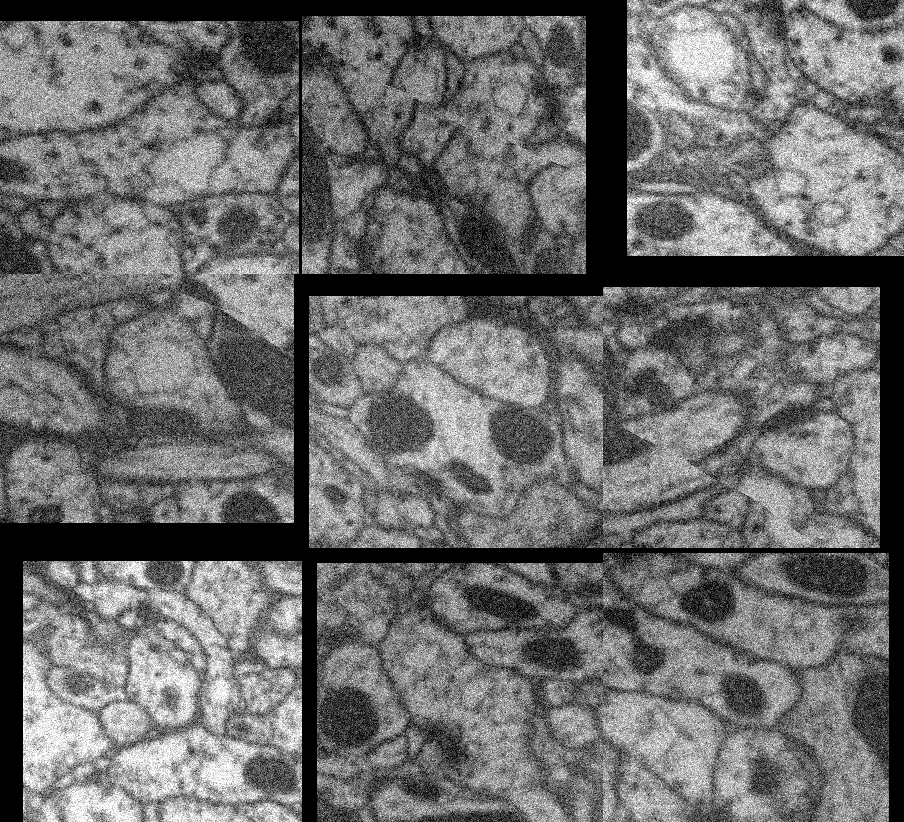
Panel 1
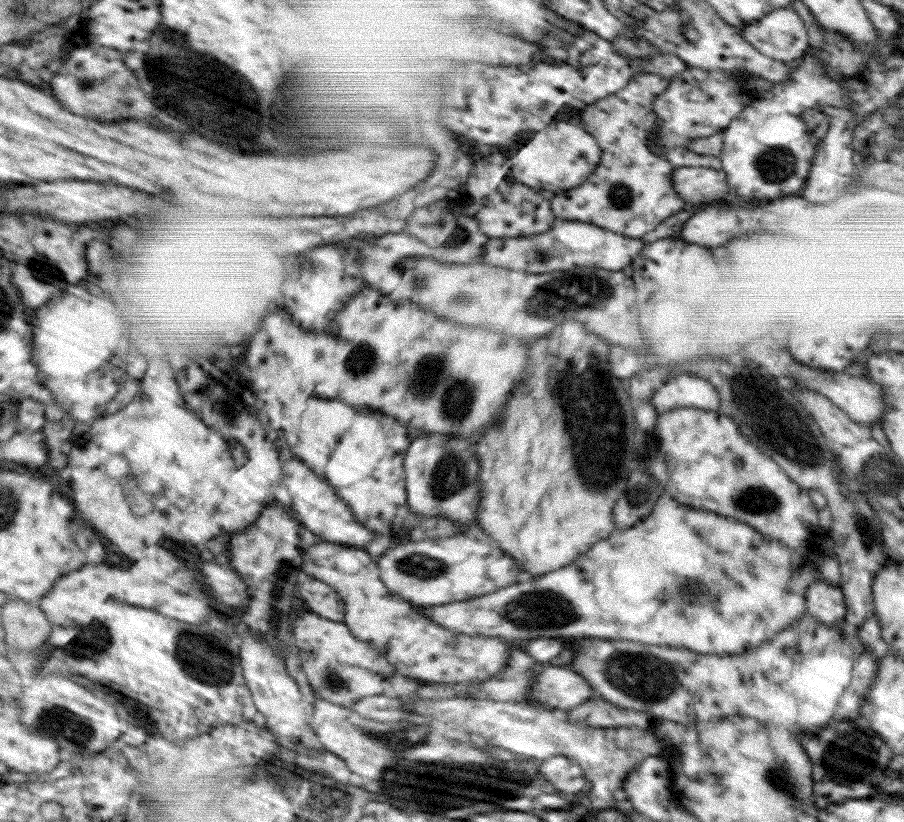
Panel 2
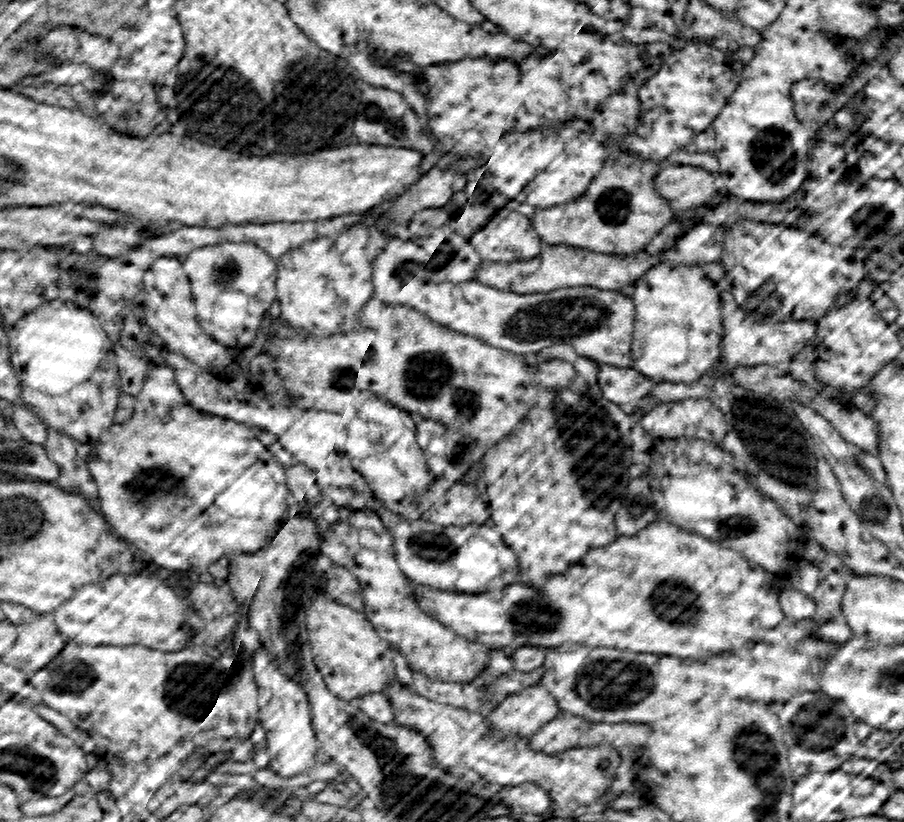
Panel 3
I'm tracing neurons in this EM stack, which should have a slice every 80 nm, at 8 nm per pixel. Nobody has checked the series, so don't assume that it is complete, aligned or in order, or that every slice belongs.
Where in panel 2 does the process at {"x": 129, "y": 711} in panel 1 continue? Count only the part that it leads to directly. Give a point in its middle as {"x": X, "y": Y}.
{"x": 697, "y": 186}

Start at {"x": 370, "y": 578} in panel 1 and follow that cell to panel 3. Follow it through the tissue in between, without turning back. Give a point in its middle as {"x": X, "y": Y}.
{"x": 343, "y": 588}

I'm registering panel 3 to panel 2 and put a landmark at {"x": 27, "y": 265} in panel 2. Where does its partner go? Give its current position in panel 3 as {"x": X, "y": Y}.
{"x": 11, "y": 279}

